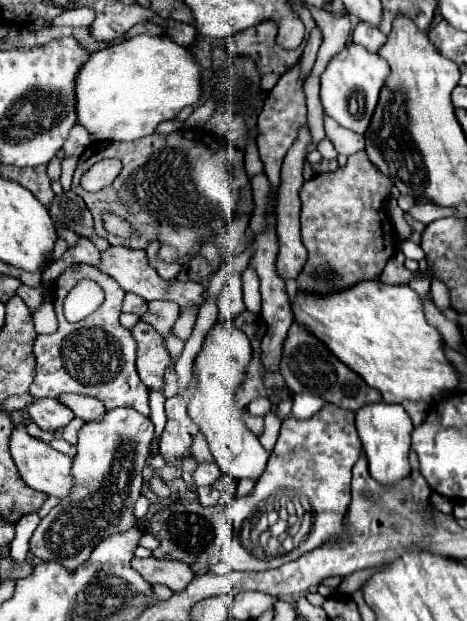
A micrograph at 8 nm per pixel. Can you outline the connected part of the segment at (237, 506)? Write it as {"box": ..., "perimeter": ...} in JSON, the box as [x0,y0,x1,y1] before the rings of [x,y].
{"box":[226,403,362,571],"perimeter":[[[326,403],[320,409],[320,413],[316,413],[312,419],[306,419],[306,421],[298,421],[294,417],[284,419],[280,437],[274,445],[274,451],[270,455],[270,461],[262,479],[256,483],[250,495],[234,497],[226,507],[226,515],[230,517],[234,525],[234,537],[238,539],[242,525],[254,523],[254,517],[258,515],[258,507],[262,501],[266,501],[274,491],[290,489],[296,493],[304,493],[308,497],[308,503],[312,505],[314,521],[308,537],[294,551],[272,561],[258,561],[254,557],[252,571],[266,571],[272,567],[280,567],[282,563],[294,561],[300,555],[320,547],[324,541],[330,541],[332,537],[338,537],[338,533],[342,533],[342,519],[344,519],[346,507],[350,505],[350,479],[352,479],[350,471],[358,461],[360,451],[362,451],[362,443],[356,433],[354,415],[342,407]]]}

